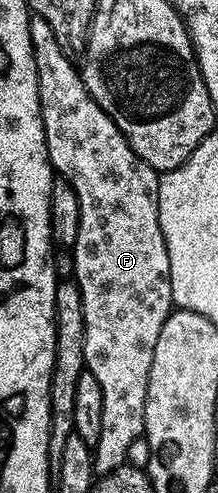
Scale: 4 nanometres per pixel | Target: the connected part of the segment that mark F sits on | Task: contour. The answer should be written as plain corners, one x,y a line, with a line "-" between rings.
32,16
29,39
37,63
37,91
51,167
58,176
66,177
73,191
77,191
81,207
79,234
73,246
73,279
79,285
81,305
85,307
83,363
101,387
101,437
93,448
93,456
95,472
102,475
112,473
117,466
124,464
128,460
127,452
134,447
135,440
144,436
153,351
165,319
173,312
169,251
159,222
160,174
150,169
135,154
111,116
91,98
80,70
78,73
71,62
74,60
68,53
61,51
61,47
57,47
57,39
53,39
53,29
45,19

